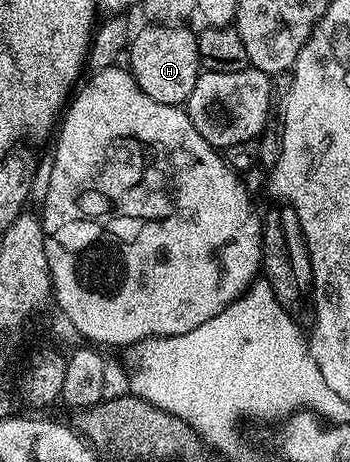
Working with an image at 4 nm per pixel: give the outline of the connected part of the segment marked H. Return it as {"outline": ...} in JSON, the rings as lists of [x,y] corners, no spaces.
{"outline":[[[145,25],[141,32],[132,36],[127,48],[127,70],[133,80],[155,101],[163,101],[167,105],[188,104],[191,89],[195,89],[195,81],[203,70],[203,60],[197,48],[196,34],[181,25],[170,29],[165,25]]]}

